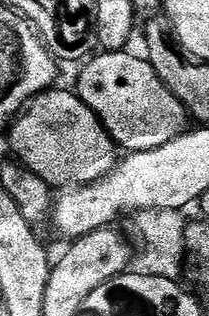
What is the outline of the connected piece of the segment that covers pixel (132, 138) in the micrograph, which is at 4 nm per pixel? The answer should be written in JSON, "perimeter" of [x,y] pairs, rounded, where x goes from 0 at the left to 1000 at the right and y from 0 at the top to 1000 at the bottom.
{"perimeter":[[[603,158],[455,168],[388,212],[364,294],[526,421],[550,465],[584,472],[589,462],[603,481],[708,481],[895,421],[900,364],[880,329],[861,329],[766,241],[746,241],[746,215],[727,215],[718,193],[622,168]]]}

